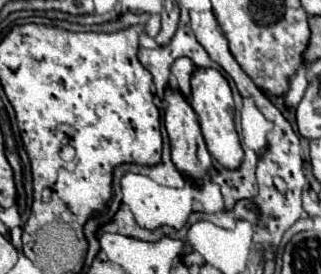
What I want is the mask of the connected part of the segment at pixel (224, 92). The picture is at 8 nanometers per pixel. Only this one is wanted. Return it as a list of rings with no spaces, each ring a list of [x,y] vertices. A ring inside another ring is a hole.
[[[196,68],[192,74],[192,94],[190,94],[190,104],[194,112],[198,114],[198,124],[202,128],[206,146],[210,154],[216,158],[216,162],[224,168],[238,168],[244,156],[244,150],[240,146],[238,134],[234,130],[234,100],[230,92],[228,80],[222,76],[220,70],[216,68]]]

